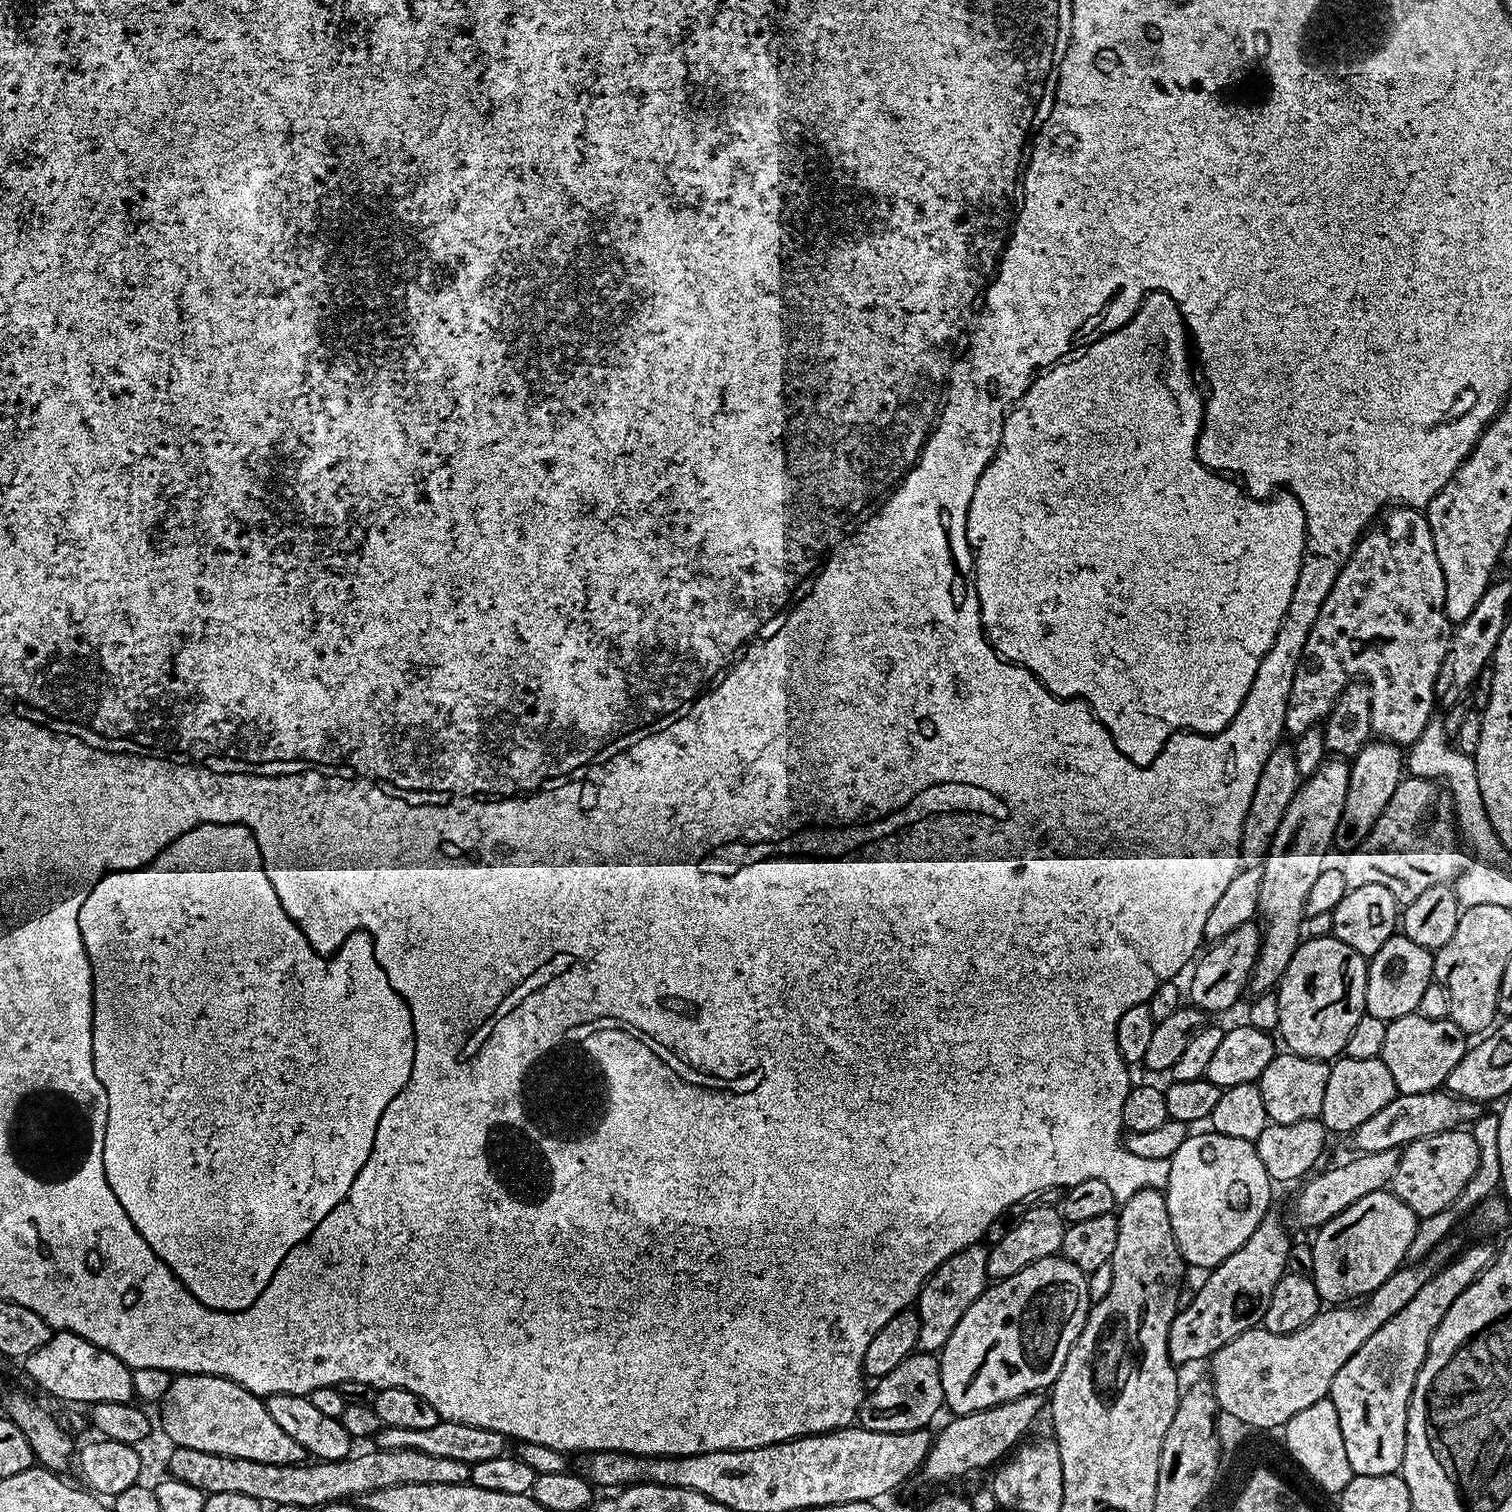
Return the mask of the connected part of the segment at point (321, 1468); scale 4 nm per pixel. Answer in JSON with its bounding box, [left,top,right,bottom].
[167,1447,470,1510]

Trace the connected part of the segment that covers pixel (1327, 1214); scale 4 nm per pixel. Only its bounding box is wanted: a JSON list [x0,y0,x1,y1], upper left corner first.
[1296,1148,1400,1229]

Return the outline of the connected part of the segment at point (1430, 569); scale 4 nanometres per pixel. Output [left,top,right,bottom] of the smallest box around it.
[1284,506,1453,746]

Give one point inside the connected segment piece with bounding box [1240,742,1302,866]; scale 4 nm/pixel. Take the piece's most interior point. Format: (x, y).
(1279, 781)

